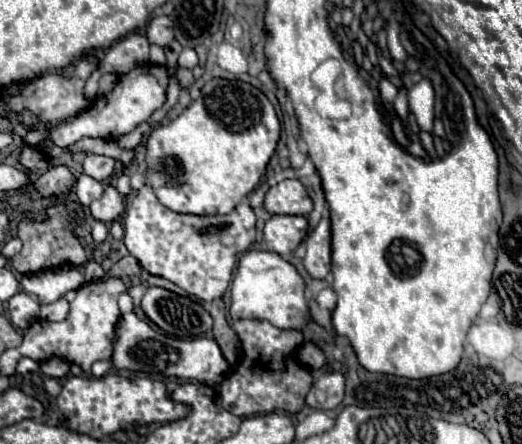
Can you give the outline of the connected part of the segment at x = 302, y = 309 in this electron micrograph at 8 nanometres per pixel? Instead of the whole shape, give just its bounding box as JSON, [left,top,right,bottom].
[232,249,308,329]

